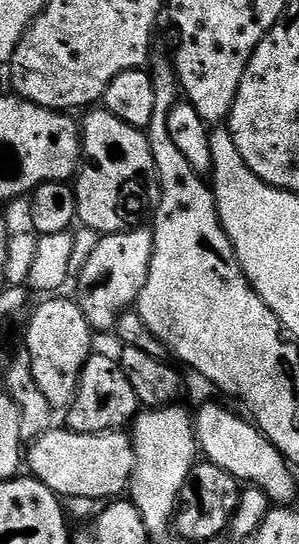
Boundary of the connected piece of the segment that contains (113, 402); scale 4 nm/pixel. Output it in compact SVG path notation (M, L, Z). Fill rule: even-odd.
M91 354L84 365L78 382L78 392L65 412L65 426L71 431L92 433L93 431L113 431L122 429L139 414L140 404L132 389L132 381L124 373L117 358L109 359L106 355Z

